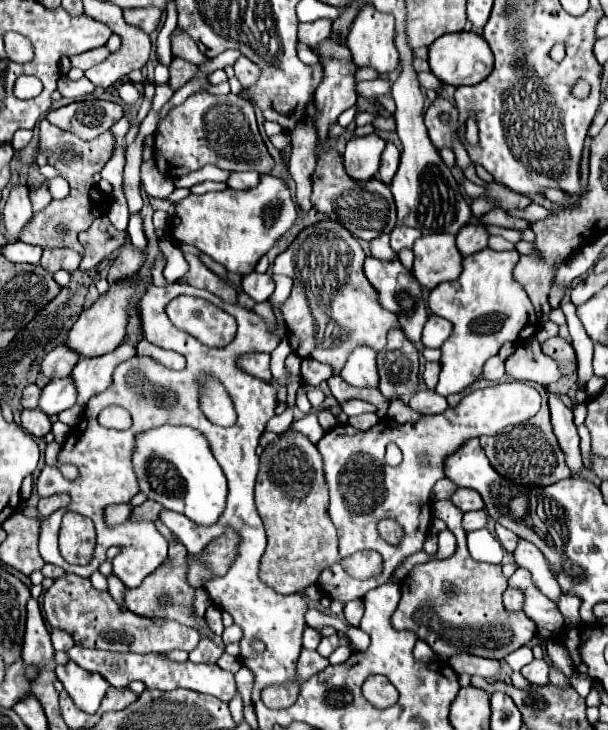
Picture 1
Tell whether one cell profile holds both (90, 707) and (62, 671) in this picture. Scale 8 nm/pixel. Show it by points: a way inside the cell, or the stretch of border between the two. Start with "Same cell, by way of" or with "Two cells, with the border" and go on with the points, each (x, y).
Same cell, by way of (66, 679)

